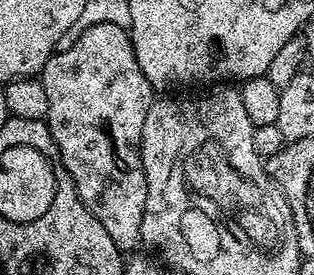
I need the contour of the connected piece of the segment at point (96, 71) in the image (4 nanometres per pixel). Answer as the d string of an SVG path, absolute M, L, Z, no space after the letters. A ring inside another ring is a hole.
M100 22L96 26L81 29L77 34L78 37L75 35L65 47L48 58L40 73L44 94L48 94L45 121L50 126L50 133L62 156L62 165L68 170L78 197L84 206L88 206L88 210L92 210L92 214L96 214L96 218L100 218L100 226L108 230L119 250L123 254L130 254L135 251L134 247L139 247L142 239L142 219L146 205L142 131L144 118L148 118L148 110L156 99L156 92L151 88L148 78L144 78L140 62L136 62L136 50L127 29L110 22Z

